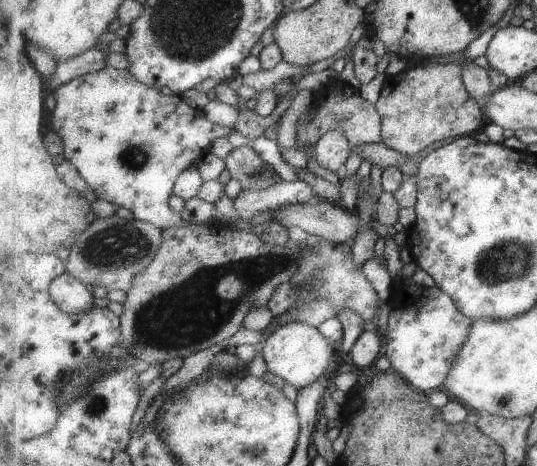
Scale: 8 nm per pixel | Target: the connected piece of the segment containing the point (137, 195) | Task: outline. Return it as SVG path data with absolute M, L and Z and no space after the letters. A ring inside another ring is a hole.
M110 66L81 77L76 77L74 80L63 84L55 90L52 98L53 106L50 112L50 129L58 131L64 137L66 150L63 159L71 160L78 167L78 170L80 170L82 176L89 182L89 186L96 192L98 198L110 201L118 207L124 206L132 210L136 218L155 224L163 230L187 224L184 218L182 218L182 214L175 212L172 210L172 206L170 206L170 197L174 198L174 189L178 177L186 169L194 166L192 165L194 160L204 158L212 150L214 142L218 141L219 138L229 137L234 130L233 128L212 122L203 114L202 110L195 109L183 95L176 92L171 95L164 94L158 87L148 86L139 78L136 78L136 75L132 71Z

